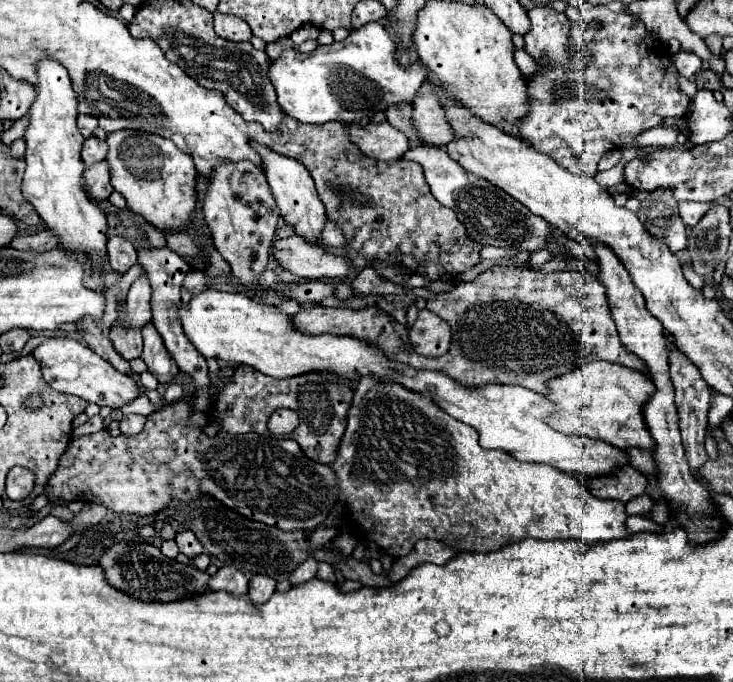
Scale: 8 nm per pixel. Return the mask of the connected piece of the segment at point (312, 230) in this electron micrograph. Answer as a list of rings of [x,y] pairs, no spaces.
[[[251,141],[251,147],[261,155],[263,171],[265,171],[267,183],[271,187],[271,193],[277,201],[277,207],[281,211],[281,217],[287,223],[295,225],[297,235],[305,237],[309,243],[317,243],[317,235],[321,233],[323,221],[325,221],[325,207],[323,207],[323,201],[319,199],[319,195],[315,191],[315,185],[313,185],[313,179],[309,175],[307,167],[303,167],[303,163],[299,163],[297,159],[291,159],[291,157],[285,157],[285,155],[271,151],[269,147],[265,147],[261,143]]]

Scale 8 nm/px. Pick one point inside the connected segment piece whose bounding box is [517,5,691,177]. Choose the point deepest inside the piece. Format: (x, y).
(630, 85)

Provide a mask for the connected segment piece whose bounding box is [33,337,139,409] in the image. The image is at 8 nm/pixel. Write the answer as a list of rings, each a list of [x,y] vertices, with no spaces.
[[[45,337],[35,349],[33,357],[41,365],[41,373],[51,389],[59,393],[77,395],[85,401],[107,405],[111,409],[119,409],[121,405],[133,401],[139,395],[137,383],[131,375],[119,373],[113,369],[111,363],[101,359],[95,351],[91,351],[87,345],[71,339],[71,337]]]

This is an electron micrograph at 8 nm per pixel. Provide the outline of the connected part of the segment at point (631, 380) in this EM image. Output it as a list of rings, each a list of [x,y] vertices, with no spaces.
[[[591,361],[557,379],[551,379],[547,385],[551,389],[547,399],[559,407],[559,411],[547,419],[553,429],[567,435],[599,439],[619,449],[639,447],[653,451],[655,441],[651,439],[643,419],[643,403],[647,403],[651,393],[655,393],[655,385],[643,373],[609,361]]]

